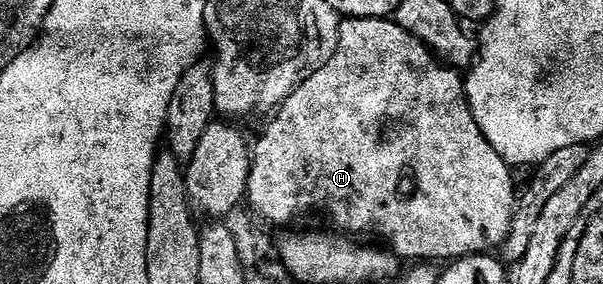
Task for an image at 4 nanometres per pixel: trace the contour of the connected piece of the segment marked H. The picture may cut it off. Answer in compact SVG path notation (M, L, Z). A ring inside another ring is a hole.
M345 17L340 24L340 46L332 59L321 70L304 79L296 91L280 103L274 117L276 119L265 128L260 143L257 146L255 144L254 153L251 155L252 169L249 172L246 202L257 219L265 218L276 226L284 226L303 214L324 210L325 216L337 226L333 226L337 231L348 236L373 234L376 238L385 238L388 241L385 242L387 249L401 260L455 260L495 251L492 250L495 246L496 249L503 247L518 201L518 186L516 190L512 183L513 167L509 166L502 156L498 156L498 152L494 152L490 140L486 140L482 128L478 128L468 100L464 97L464 78L461 71L453 70L437 61L423 42L406 32L396 21L388 18Z

